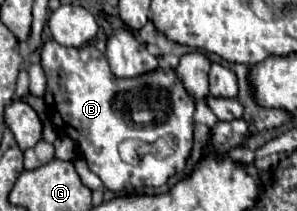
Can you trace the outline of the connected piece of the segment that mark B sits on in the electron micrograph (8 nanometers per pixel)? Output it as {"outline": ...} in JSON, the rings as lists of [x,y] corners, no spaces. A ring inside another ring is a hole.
{"outline":[[[55,40],[41,46],[41,66],[47,74],[45,104],[51,112],[53,124],[59,134],[67,134],[77,142],[81,156],[109,190],[123,192],[163,186],[169,176],[185,168],[193,146],[195,100],[185,90],[175,70],[165,70],[159,66],[135,78],[117,78],[111,72],[107,58],[95,48],[95,44],[65,48]],[[129,138],[139,138],[147,144],[165,138],[173,152],[167,158],[145,154],[139,166],[125,164],[119,158],[117,146]]]}

